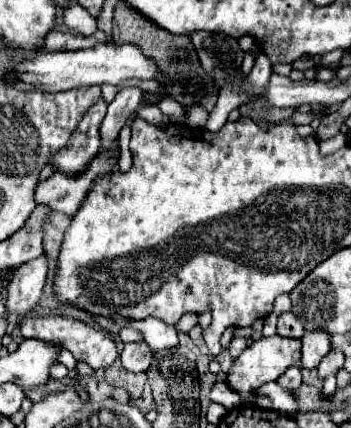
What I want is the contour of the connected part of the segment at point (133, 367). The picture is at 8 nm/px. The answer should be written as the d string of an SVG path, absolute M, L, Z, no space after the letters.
M142 341L142 343L126 343L124 351L122 351L122 367L130 373L140 373L146 371L150 367L152 361L152 353L150 347Z

